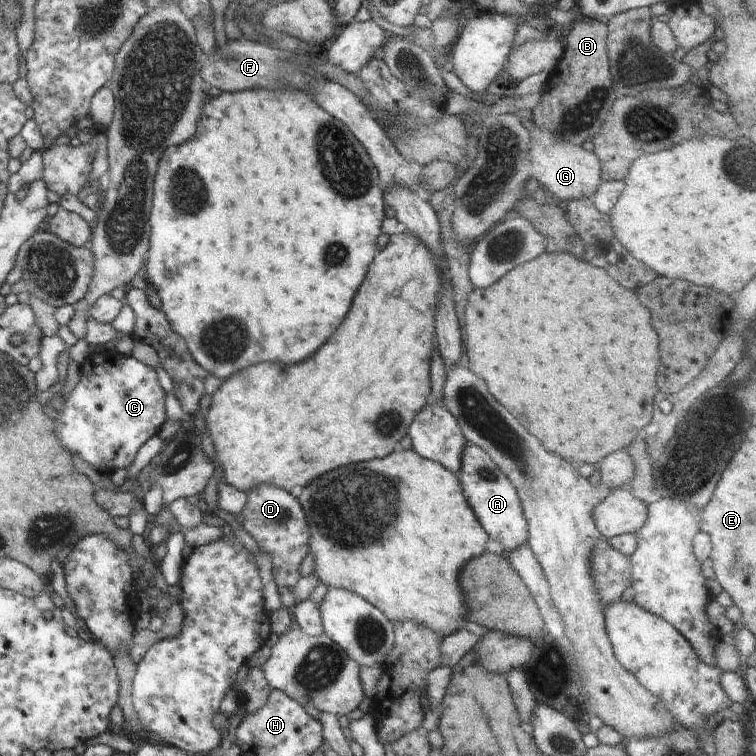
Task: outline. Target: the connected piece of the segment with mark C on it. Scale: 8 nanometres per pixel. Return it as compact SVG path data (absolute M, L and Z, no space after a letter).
M108 347L89 358L79 382L64 396L62 409L47 413L68 454L77 454L93 470L110 476L117 468L128 470L141 446L158 435L166 420L165 406L155 370Z

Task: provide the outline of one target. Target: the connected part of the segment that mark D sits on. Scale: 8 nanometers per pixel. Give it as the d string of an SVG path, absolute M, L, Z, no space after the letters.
M258 486L257 489L247 493L248 502L244 510L237 516L242 528L250 534L260 551L272 557L274 580L278 585L278 593L283 606L293 610L300 602L294 597L294 588L301 578L300 566L309 554L310 528L305 513L298 500L291 492L286 492L276 486Z

